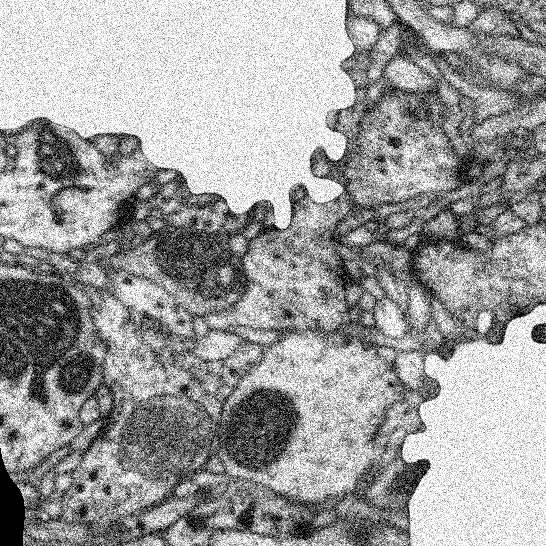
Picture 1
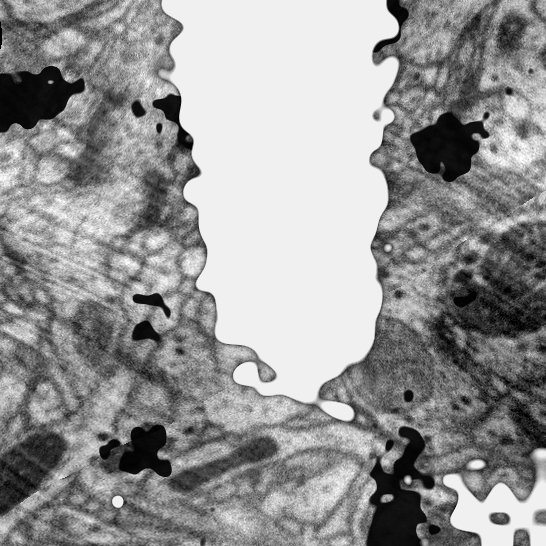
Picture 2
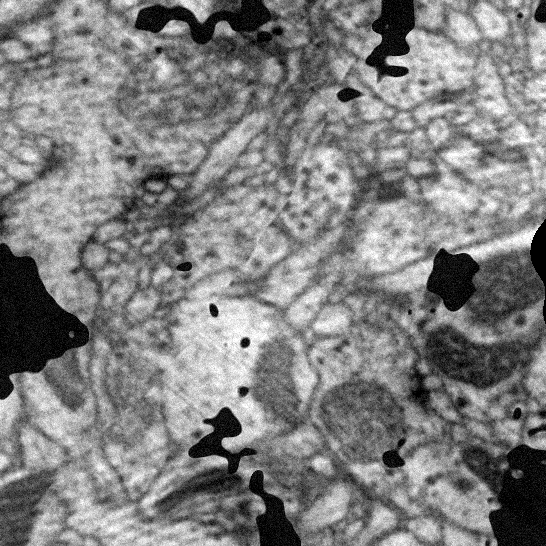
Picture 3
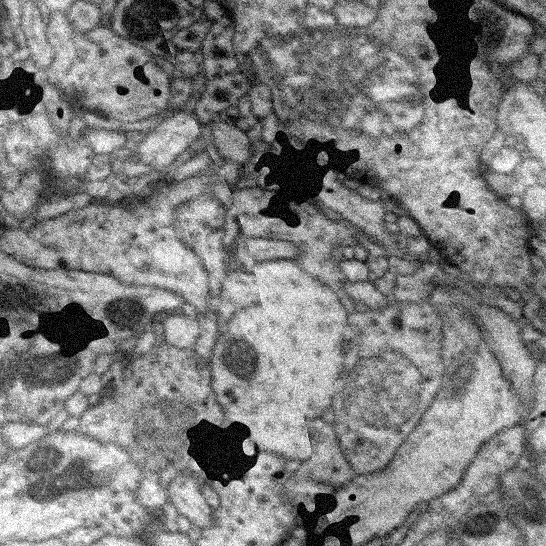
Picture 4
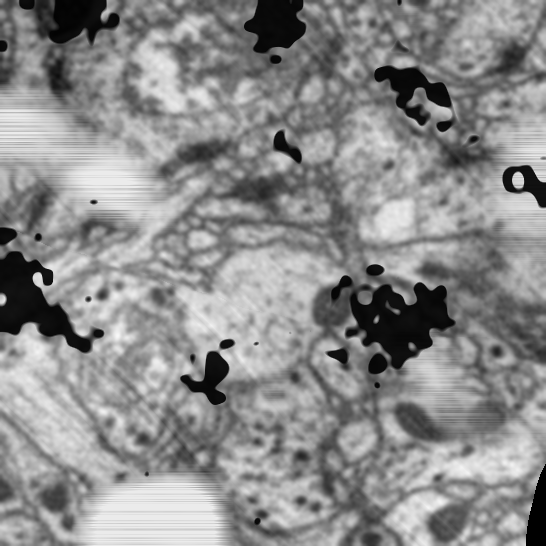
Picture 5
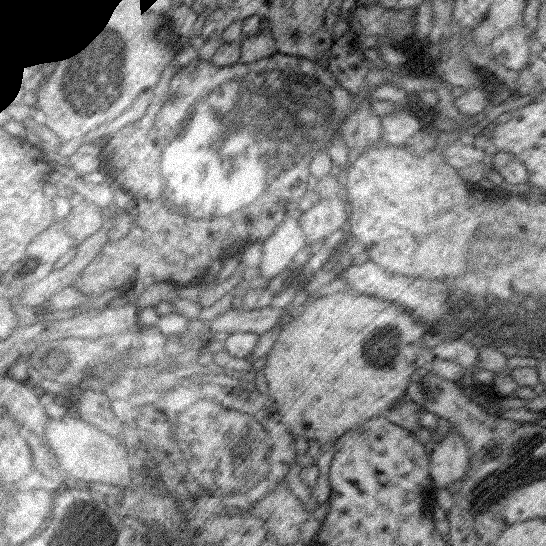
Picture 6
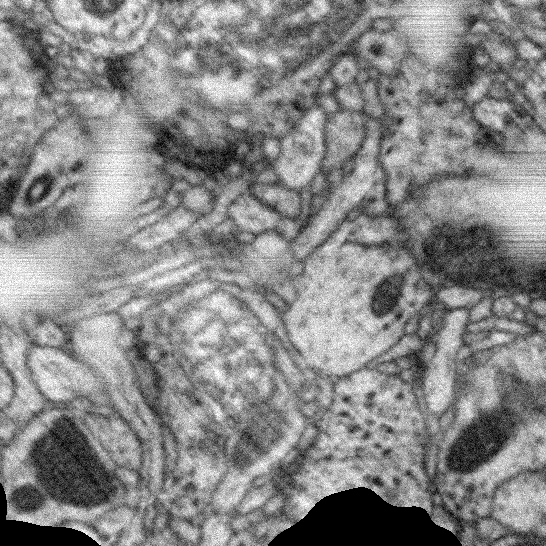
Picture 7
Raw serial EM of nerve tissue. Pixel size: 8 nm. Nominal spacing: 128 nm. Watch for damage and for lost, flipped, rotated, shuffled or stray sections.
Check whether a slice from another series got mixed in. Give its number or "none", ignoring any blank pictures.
none

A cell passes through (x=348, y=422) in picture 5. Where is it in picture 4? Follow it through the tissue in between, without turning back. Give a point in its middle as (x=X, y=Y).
(x=185, y=493)

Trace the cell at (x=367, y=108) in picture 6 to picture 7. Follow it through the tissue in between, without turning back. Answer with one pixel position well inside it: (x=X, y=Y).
(x=380, y=49)

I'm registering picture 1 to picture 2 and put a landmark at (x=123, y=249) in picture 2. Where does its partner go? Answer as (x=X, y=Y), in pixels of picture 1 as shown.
(x=444, y=310)

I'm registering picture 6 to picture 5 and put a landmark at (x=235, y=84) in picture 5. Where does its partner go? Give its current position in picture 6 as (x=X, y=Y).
(x=250, y=171)

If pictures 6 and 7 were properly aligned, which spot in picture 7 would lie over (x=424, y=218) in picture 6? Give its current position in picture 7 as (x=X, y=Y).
(x=436, y=168)

